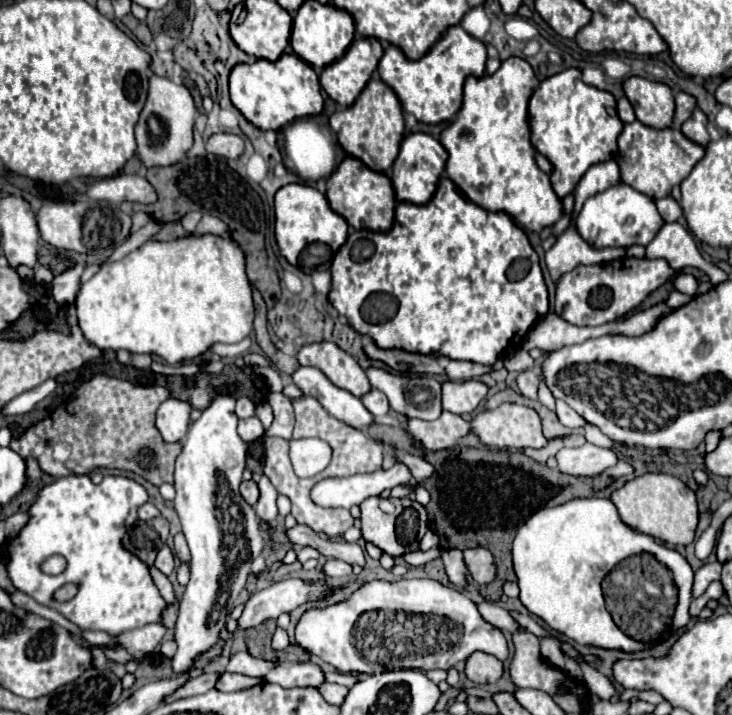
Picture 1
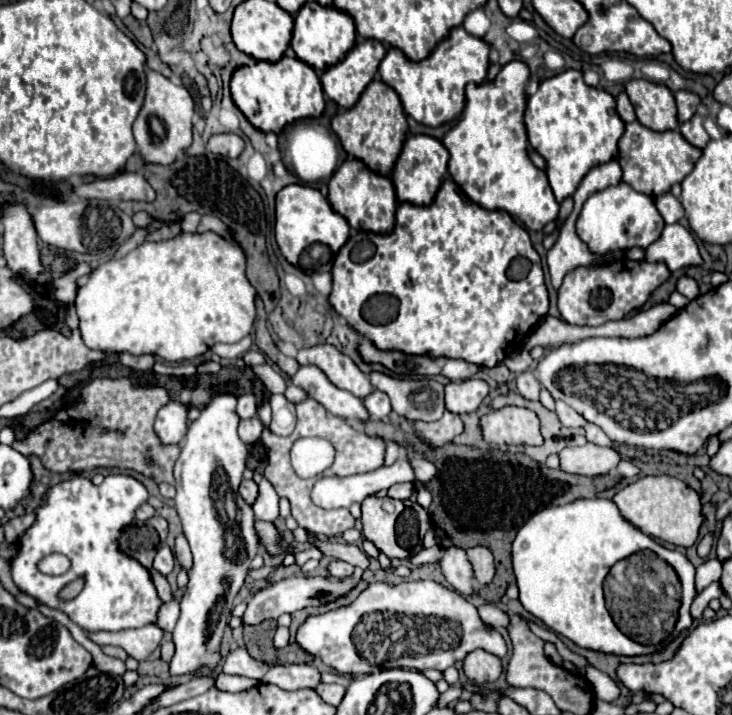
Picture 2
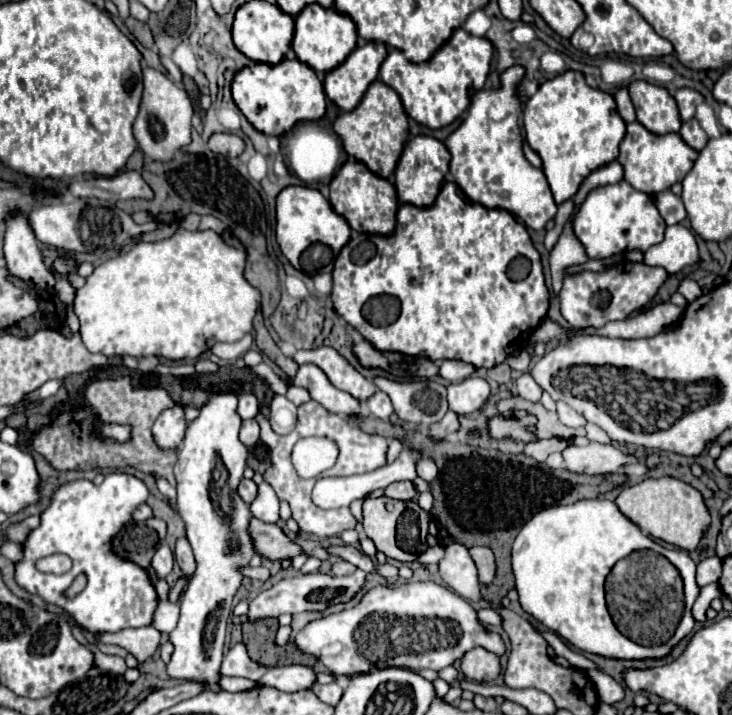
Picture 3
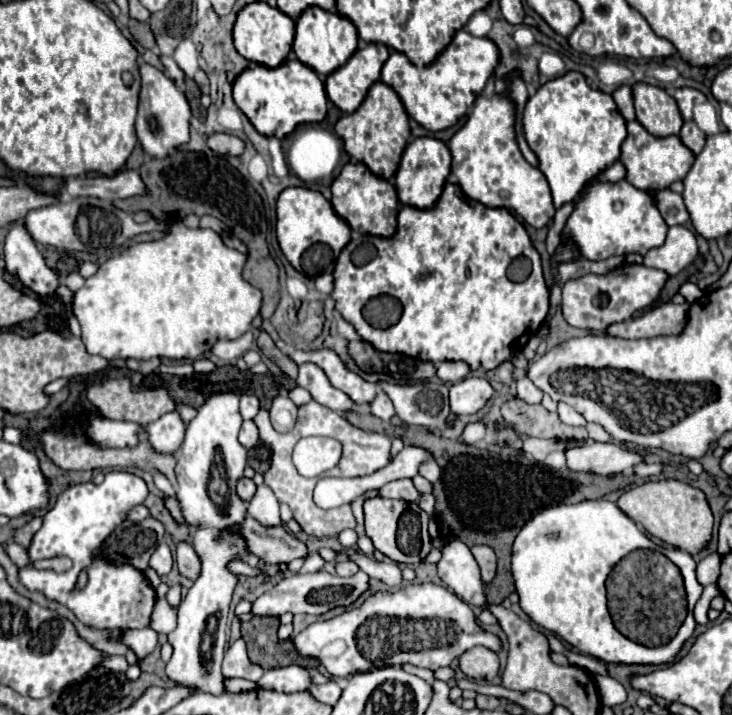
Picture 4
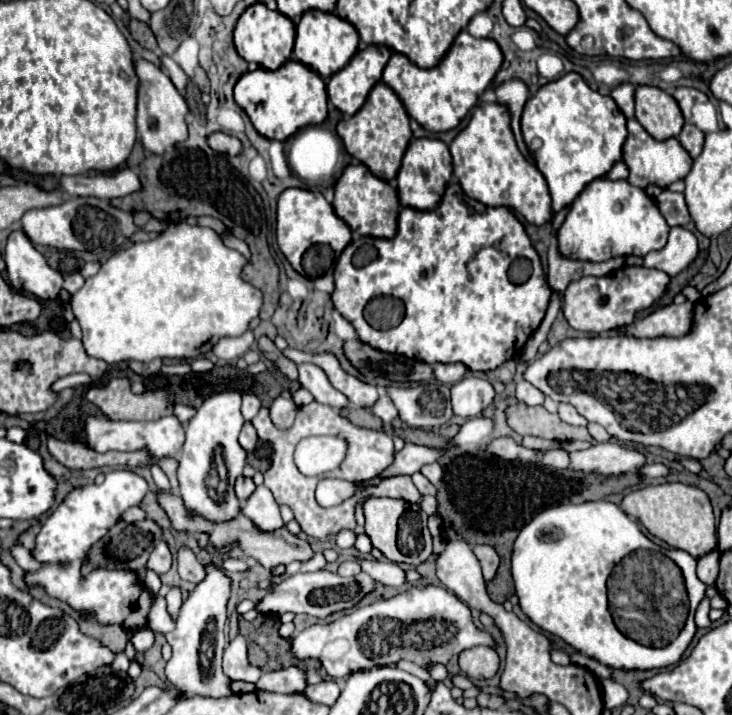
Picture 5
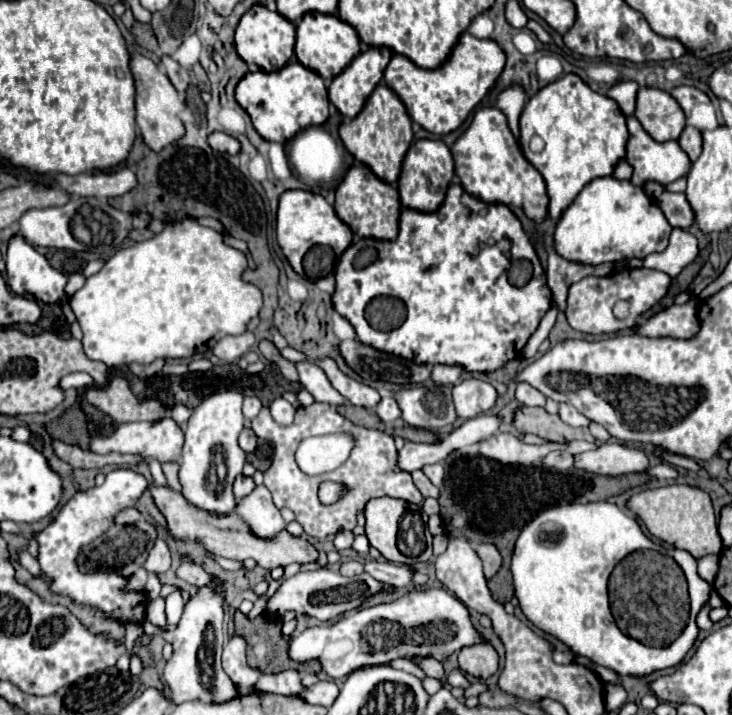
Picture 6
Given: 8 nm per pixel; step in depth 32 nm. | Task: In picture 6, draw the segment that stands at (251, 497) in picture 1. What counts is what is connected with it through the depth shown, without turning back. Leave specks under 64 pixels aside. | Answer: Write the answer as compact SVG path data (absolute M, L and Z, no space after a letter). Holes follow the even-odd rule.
M238 476L238 478L234 480L234 496L236 496L236 500L248 496L248 494L254 490L254 486L256 486L256 484L254 484L252 478L248 478L248 476Z

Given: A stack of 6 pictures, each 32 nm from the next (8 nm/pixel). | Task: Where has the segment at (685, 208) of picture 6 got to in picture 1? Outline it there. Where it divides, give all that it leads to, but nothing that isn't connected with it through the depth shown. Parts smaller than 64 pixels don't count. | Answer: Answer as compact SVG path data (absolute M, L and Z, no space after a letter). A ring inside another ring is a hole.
M672 196L656 200L656 206L658 206L658 212L664 218L664 222L676 222L682 216L682 208Z

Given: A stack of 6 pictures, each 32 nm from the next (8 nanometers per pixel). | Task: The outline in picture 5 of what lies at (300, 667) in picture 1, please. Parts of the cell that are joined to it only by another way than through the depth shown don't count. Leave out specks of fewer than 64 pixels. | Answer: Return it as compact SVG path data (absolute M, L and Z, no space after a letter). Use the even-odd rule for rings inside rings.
M298 666L274 670L274 672L264 672L262 678L256 682L258 690L282 692L282 694L302 692L306 686L308 686L306 684L306 672L300 670Z

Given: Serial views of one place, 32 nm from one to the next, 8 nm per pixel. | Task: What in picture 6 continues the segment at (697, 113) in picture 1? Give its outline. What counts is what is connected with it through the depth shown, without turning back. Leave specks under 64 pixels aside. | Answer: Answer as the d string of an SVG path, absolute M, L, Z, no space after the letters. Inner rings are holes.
M686 126L684 132L678 138L678 144L682 146L682 150L694 162L700 156L700 152L702 152L702 132L698 128L694 128L694 126Z

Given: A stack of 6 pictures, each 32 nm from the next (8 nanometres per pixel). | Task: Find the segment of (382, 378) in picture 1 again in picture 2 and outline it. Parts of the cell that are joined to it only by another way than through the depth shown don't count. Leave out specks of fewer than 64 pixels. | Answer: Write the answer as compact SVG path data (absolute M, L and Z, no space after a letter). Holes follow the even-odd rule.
M370 372L370 382L374 388L386 392L392 408L410 422L440 420L446 410L444 386L434 378L402 380L386 376L382 372Z

